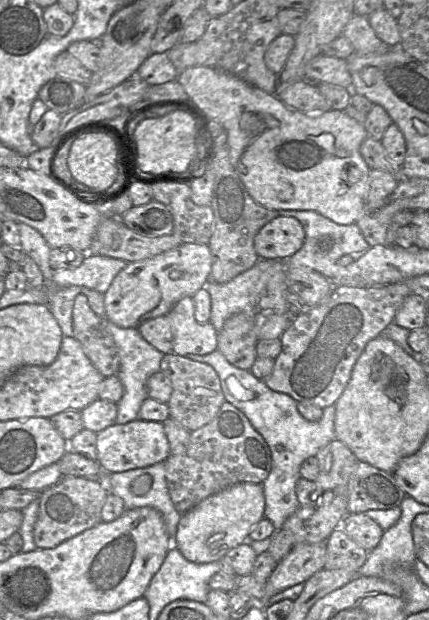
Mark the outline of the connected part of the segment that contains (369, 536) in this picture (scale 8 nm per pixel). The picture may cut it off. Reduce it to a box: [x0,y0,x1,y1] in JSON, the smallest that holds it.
[340,513,384,552]

